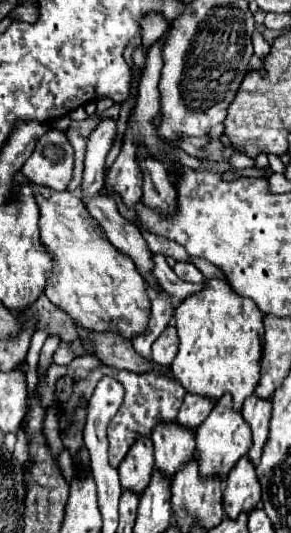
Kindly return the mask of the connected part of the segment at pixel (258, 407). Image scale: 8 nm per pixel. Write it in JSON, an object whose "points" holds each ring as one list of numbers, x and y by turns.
{"points":[[251,395,245,405,243,405,243,419,249,423,251,433,253,433,253,445,249,449,249,459,251,463,257,463,261,459,263,447,267,443,269,435,269,419,271,419,271,401,257,399]]}

